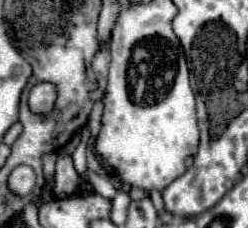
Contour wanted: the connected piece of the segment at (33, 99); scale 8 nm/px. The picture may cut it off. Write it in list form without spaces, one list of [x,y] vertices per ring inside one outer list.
[[[47,81],[37,83],[29,91],[29,109],[35,115],[47,115],[53,111],[55,99],[57,99],[57,87],[53,83]]]

